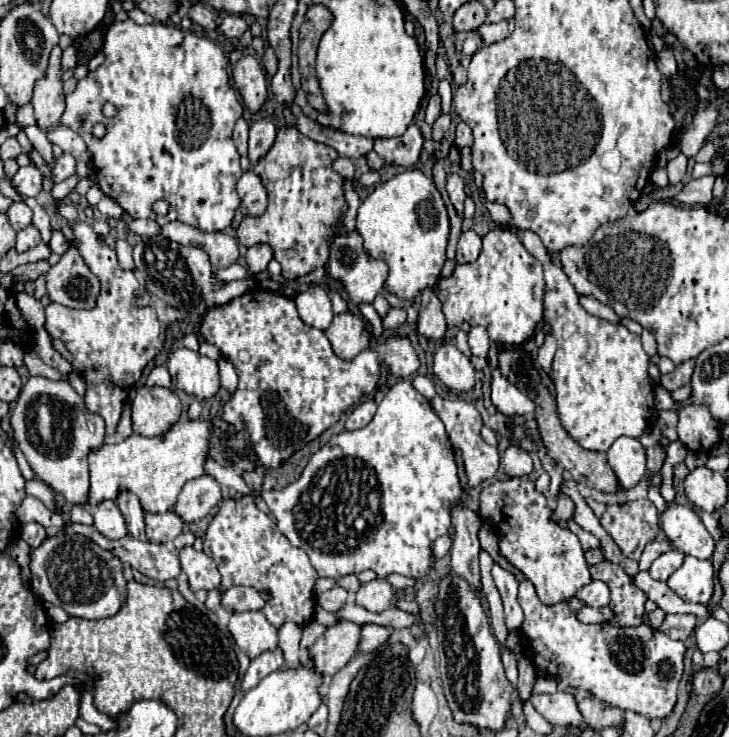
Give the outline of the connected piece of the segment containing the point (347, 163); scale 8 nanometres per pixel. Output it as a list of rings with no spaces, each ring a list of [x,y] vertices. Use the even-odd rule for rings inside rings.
[[[337,158],[335,162],[333,162],[333,170],[337,172],[337,174],[341,174],[343,178],[353,178],[353,172],[355,172],[355,166],[353,166],[353,162],[349,160],[349,158]]]

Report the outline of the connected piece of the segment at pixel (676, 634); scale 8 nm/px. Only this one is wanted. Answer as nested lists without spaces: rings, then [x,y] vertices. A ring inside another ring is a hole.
[[[667,614],[659,630],[663,630],[673,640],[687,640],[697,626],[697,618],[693,614]]]

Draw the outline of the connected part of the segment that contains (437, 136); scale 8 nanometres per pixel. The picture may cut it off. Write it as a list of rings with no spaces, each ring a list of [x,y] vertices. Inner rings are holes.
[[[449,114],[439,116],[439,118],[435,120],[435,124],[433,124],[433,140],[435,140],[435,142],[439,142],[439,140],[443,138],[443,134],[445,134],[447,128],[449,128],[449,124],[451,124],[451,116],[449,116]]]

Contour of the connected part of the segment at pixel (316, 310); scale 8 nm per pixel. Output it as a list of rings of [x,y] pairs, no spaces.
[[[321,286],[307,288],[305,292],[295,296],[297,302],[297,312],[299,318],[317,330],[327,330],[331,320],[333,320],[333,310],[331,310],[331,300],[327,292]]]

